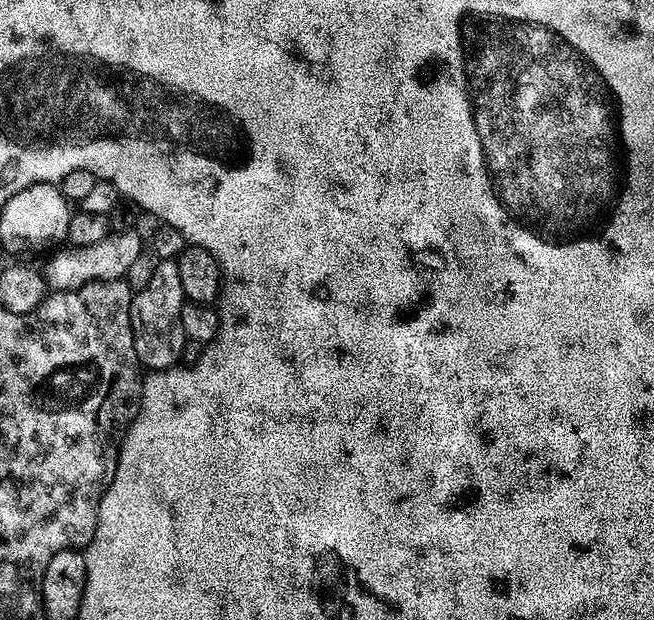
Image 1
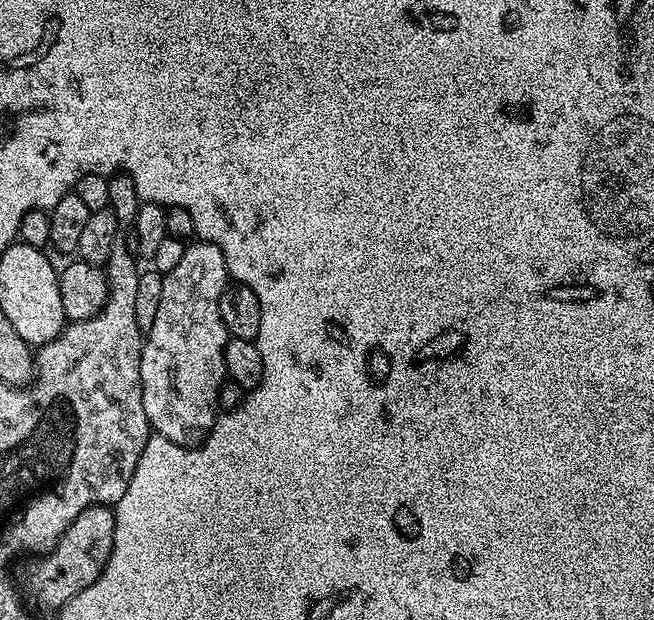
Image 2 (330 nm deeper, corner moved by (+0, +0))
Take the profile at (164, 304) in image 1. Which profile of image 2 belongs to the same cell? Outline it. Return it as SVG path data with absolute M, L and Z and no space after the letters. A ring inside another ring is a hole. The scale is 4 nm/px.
M192 242L185 247L182 259L174 270L163 273L162 303L154 326L144 337L142 362L142 406L146 406L148 427L157 436L170 438L174 444L187 445L192 432L211 428L218 415L220 388L226 379L224 347L230 339L220 313L220 296L230 283L226 258L216 244Z

